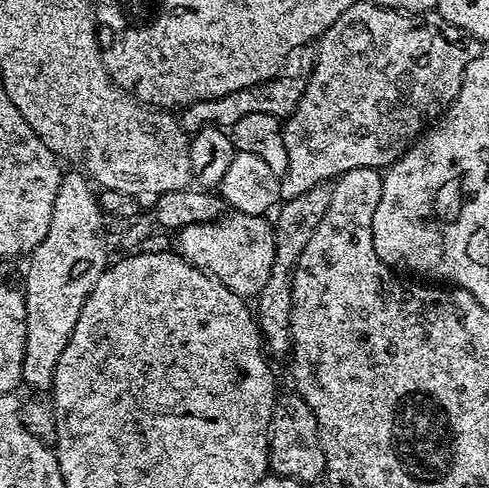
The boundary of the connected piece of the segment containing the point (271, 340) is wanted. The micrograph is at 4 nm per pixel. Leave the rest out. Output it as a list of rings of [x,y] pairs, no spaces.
[[[324,182],[307,192],[303,196],[286,198],[280,203],[276,211],[277,218],[273,222],[273,244],[275,246],[275,258],[271,264],[271,276],[267,284],[255,295],[255,317],[261,331],[264,347],[274,359],[282,360],[290,357],[293,341],[291,340],[291,286],[293,284],[293,269],[297,267],[299,256],[303,248],[307,248],[307,240],[319,228],[319,220],[327,212],[331,204],[333,187]]]

